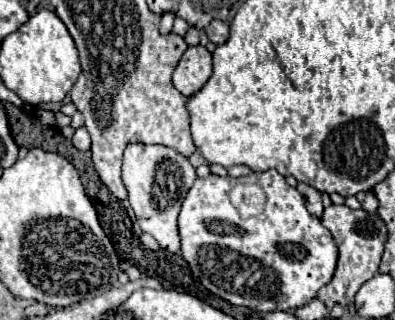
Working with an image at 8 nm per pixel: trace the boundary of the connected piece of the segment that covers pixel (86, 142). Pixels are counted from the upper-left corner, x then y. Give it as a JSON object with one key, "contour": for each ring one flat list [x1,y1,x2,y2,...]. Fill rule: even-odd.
{"contour":[[85,127,75,129,73,145,75,145,79,151,89,151,89,147,91,147,91,139,89,139,89,133,87,133,87,129,85,129]]}

